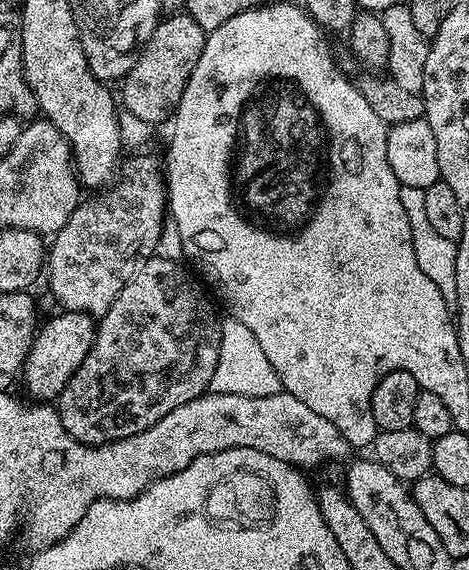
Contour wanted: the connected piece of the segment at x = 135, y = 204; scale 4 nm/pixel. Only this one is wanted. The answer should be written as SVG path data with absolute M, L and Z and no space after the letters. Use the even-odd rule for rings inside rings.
M134 154L130 161L120 168L120 178L109 185L95 200L87 199L79 203L78 209L64 222L58 232L53 233L48 244L48 276L50 272L50 292L62 303L61 307L68 312L83 312L95 318L102 318L109 313L112 302L124 290L128 278L143 264L155 255L157 240L160 238L162 225L168 219L168 197L164 168L154 156Z

